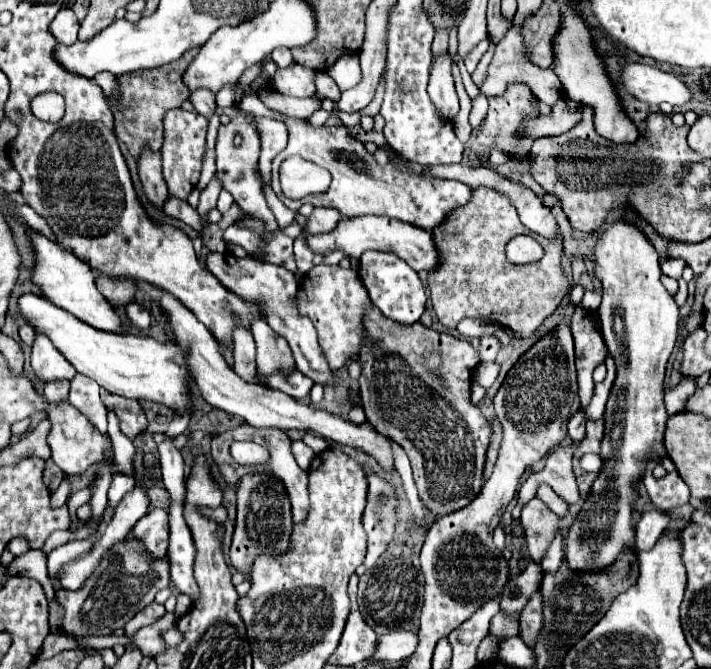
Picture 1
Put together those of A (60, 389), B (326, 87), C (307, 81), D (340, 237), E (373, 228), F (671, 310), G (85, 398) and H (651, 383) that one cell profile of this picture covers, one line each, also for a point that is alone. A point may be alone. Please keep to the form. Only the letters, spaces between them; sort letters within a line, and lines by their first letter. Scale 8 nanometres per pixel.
A
B
C
D E
F H
G

